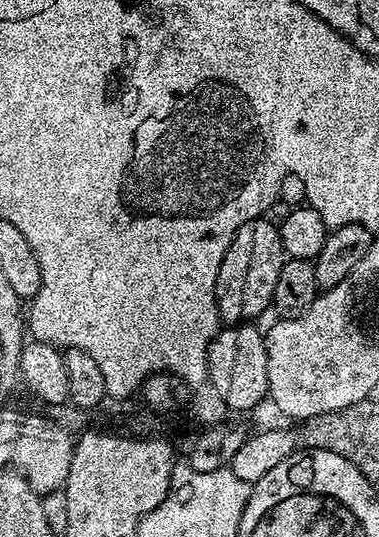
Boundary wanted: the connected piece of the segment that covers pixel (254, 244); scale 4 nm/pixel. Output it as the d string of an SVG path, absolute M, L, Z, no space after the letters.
M267 220L245 223L245 227L235 232L229 251L225 251L225 259L217 275L215 298L220 318L228 326L254 322L259 319L255 317L272 308L277 275L281 275L285 254L278 224L274 220L272 222Z

